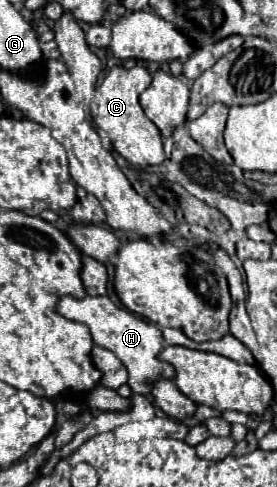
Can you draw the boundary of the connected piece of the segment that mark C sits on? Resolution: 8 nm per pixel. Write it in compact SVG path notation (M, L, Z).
M113 66L111 70L105 72L103 80L95 88L95 96L89 104L89 114L97 122L97 128L107 134L111 140L113 148L133 166L151 166L151 164L161 164L163 162L163 146L161 146L161 136L157 128L145 118L141 106L139 106L139 92L145 90L151 84L151 74L135 66L131 70L123 66Z

